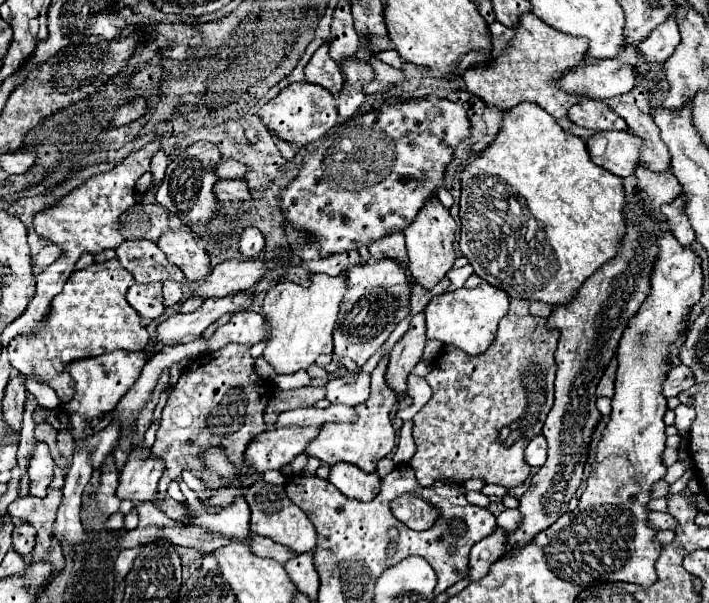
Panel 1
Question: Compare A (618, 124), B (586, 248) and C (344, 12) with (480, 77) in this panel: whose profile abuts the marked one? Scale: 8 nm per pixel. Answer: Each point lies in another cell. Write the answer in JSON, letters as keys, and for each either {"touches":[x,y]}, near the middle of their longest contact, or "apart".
{"A":{"touches":[571,106]},"B":{"touches":[534,104]},"C":"apart"}

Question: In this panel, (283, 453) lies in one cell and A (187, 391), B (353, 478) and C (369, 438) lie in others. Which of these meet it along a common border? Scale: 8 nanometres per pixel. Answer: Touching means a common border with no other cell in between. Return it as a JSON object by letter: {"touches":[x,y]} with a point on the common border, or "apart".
{"A":{"touches":[246,449]},"B":"apart","C":{"touches":[312,440]}}

